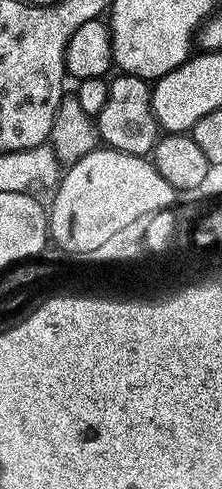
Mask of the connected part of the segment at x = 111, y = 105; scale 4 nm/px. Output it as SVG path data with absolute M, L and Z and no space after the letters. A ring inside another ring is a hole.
M125 71L117 75L119 77L109 78L108 100L96 118L99 142L108 149L149 158L160 136L160 126L152 111L151 82L145 77L137 77Z

